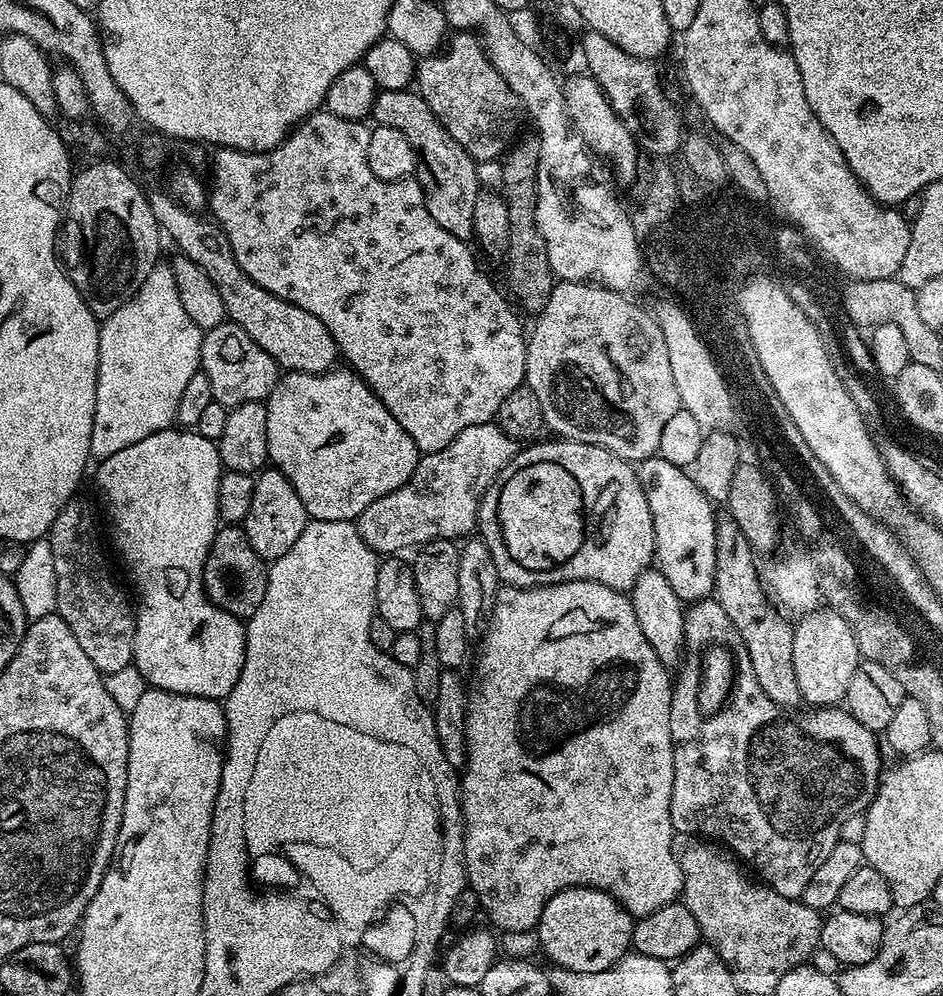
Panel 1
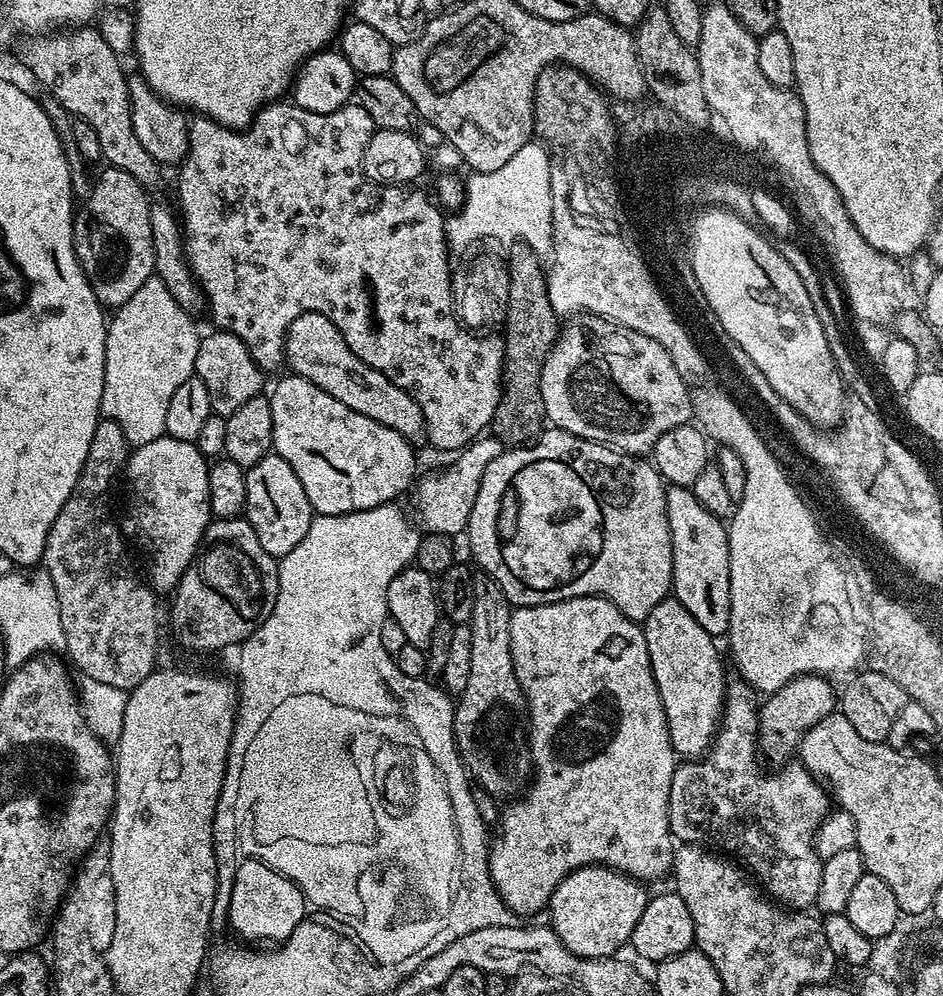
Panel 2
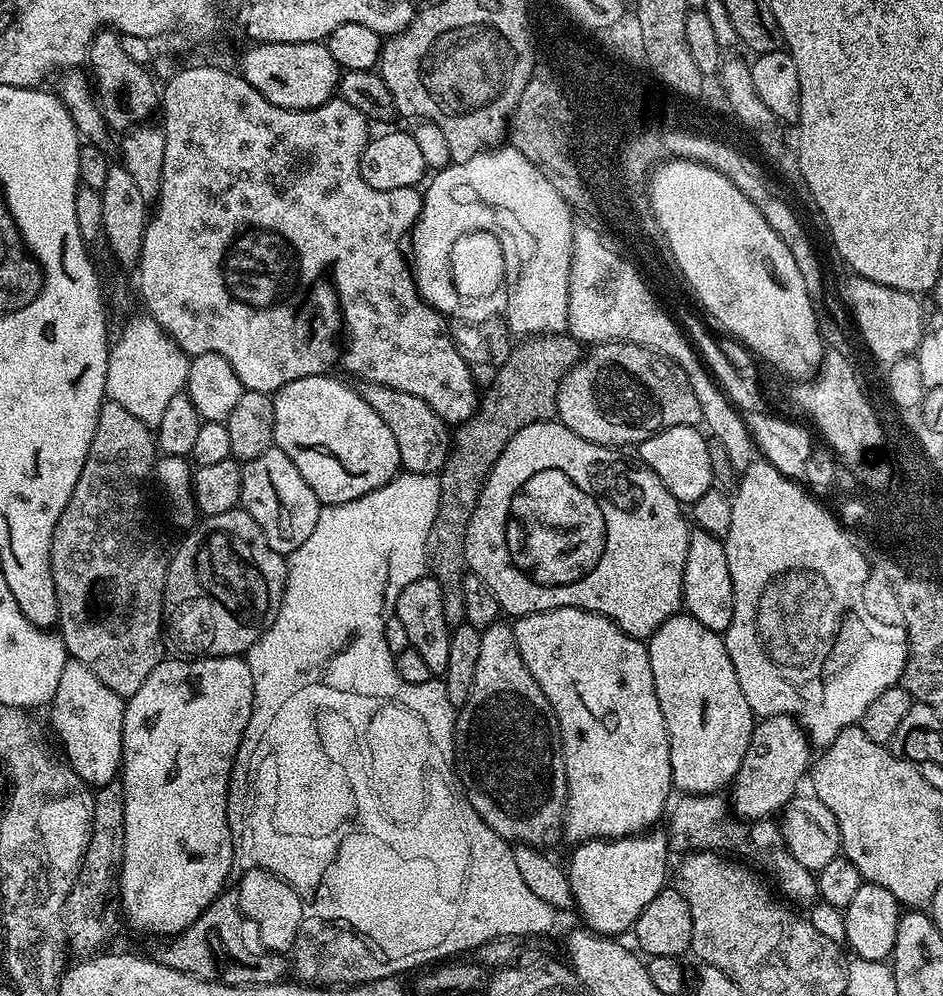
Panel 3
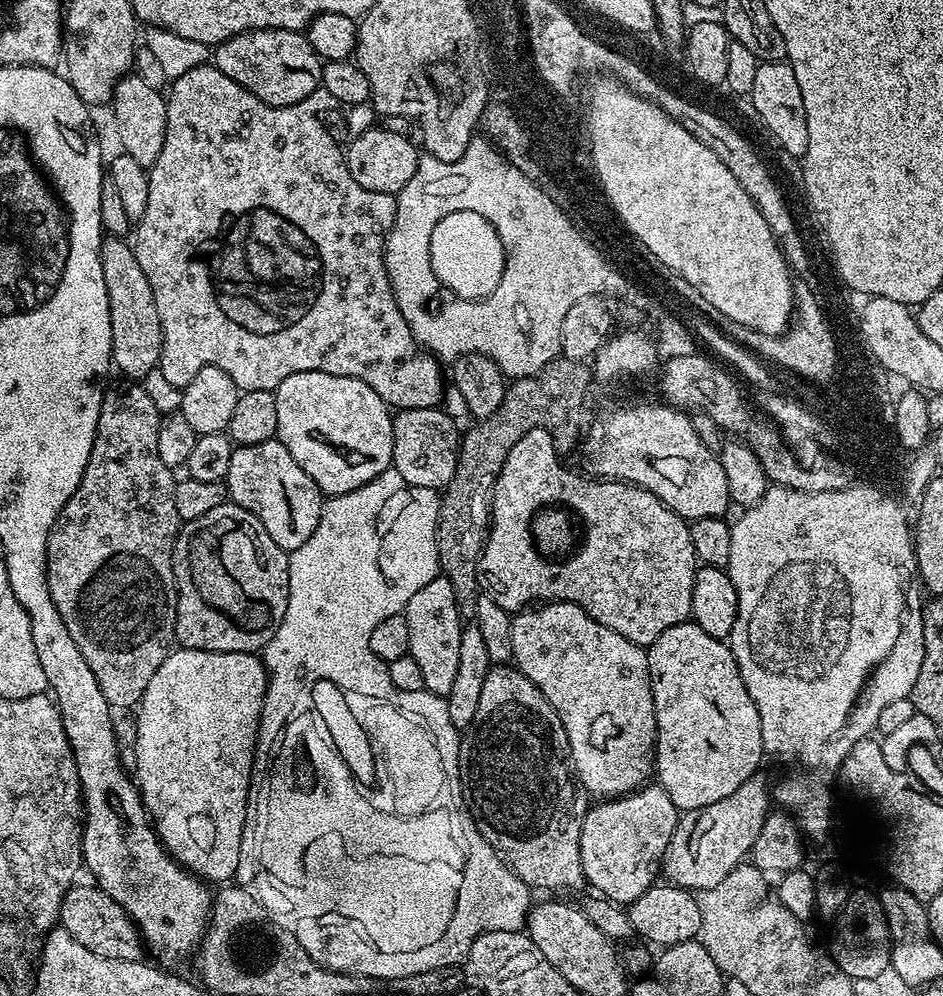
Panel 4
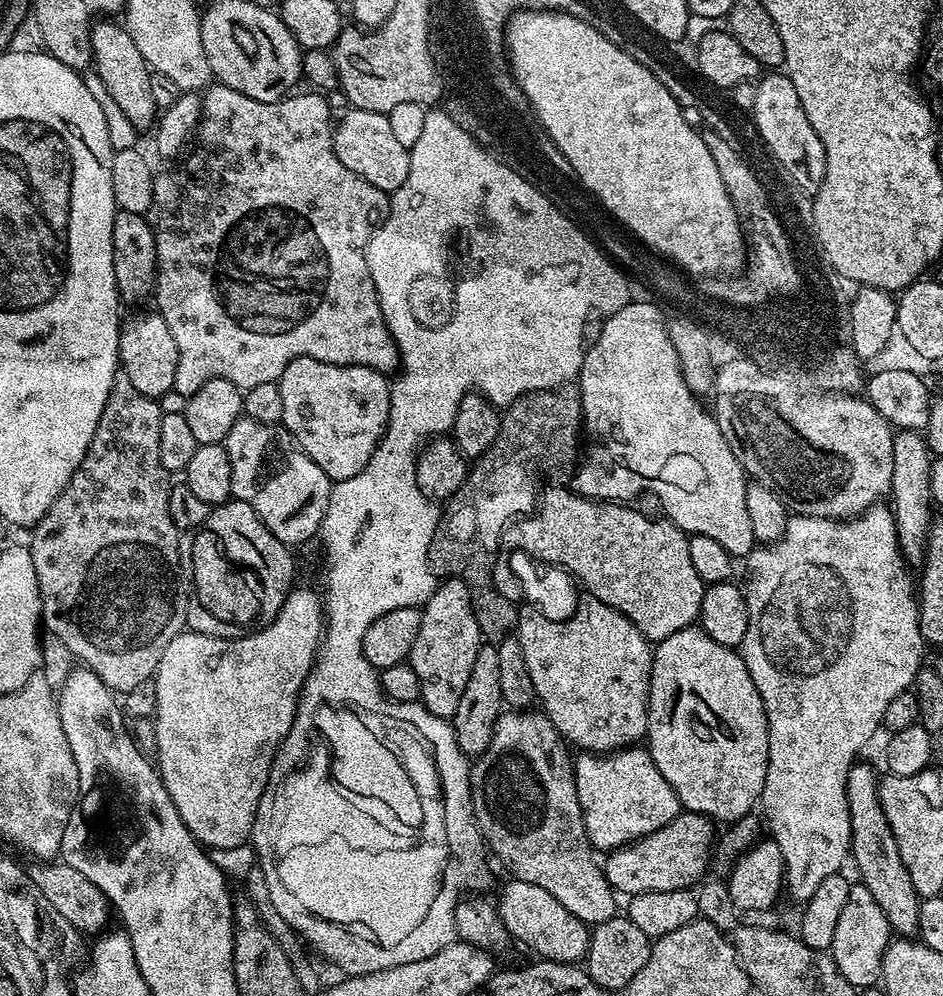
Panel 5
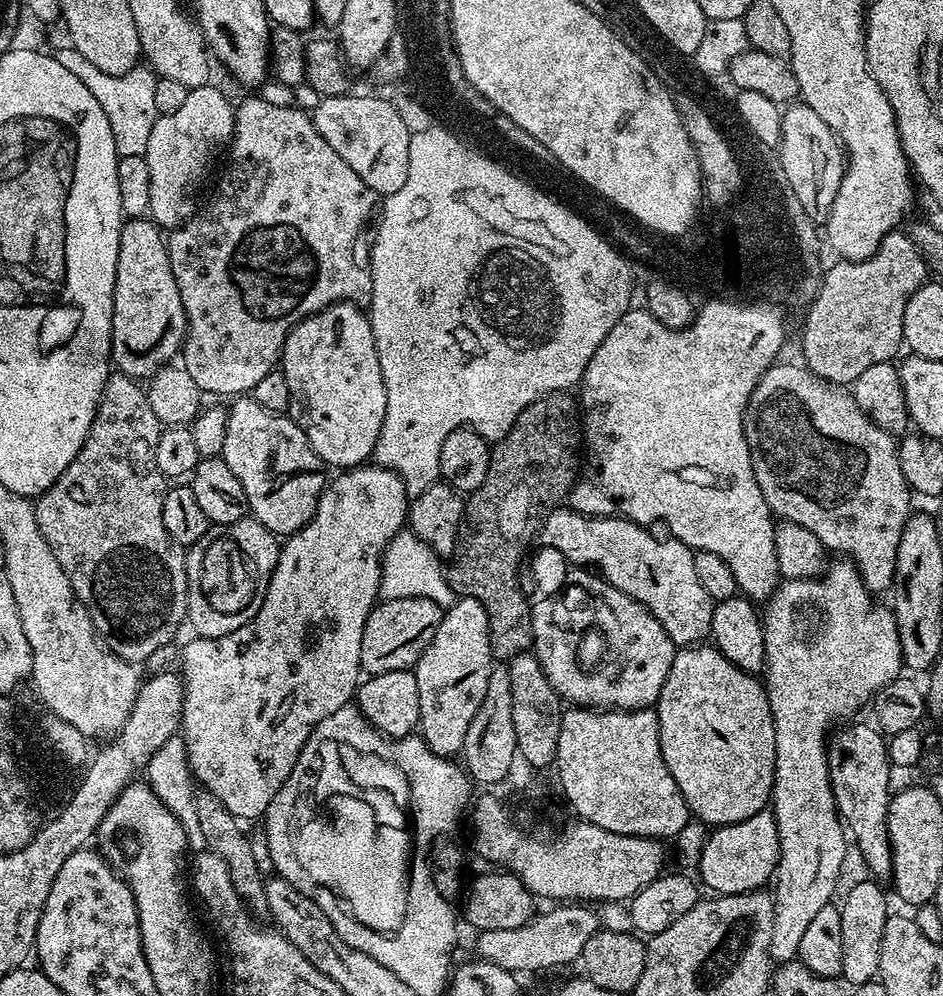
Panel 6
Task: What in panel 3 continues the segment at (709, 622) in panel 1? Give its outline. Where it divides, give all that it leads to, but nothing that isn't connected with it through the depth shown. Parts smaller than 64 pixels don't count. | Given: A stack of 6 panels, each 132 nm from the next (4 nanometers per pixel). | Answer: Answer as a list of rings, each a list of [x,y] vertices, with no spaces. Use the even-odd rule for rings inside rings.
[[[720,794],[711,796],[681,795],[680,801],[677,804],[675,801],[671,805],[666,816],[669,849],[673,853],[680,852],[679,854],[687,854],[693,850],[723,850],[725,853],[735,854],[737,857],[745,856],[745,858],[740,858],[759,869],[765,877],[768,875],[780,887],[781,894],[779,893],[779,895],[785,901],[793,900],[793,902],[788,902],[793,905],[805,904],[805,906],[817,903],[816,876],[810,870],[806,870],[806,866],[802,866],[802,862],[798,862],[798,858],[794,858],[790,854],[788,844],[784,841],[781,825],[772,818],[737,822],[730,815],[729,801],[725,797],[723,800],[722,797],[723,795]]]

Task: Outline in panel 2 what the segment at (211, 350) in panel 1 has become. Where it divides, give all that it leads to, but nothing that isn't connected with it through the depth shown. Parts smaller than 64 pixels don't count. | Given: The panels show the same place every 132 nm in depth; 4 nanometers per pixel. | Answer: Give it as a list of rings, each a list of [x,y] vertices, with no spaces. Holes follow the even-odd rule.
[[[212,330],[209,336],[205,335],[198,346],[198,358],[196,359],[196,371],[194,373],[202,382],[206,382],[206,394],[210,394],[210,406],[213,413],[218,416],[227,417],[238,410],[238,406],[250,402],[250,398],[261,395],[265,391],[265,373],[260,371],[260,367],[254,362],[250,350],[232,332],[222,332]]]

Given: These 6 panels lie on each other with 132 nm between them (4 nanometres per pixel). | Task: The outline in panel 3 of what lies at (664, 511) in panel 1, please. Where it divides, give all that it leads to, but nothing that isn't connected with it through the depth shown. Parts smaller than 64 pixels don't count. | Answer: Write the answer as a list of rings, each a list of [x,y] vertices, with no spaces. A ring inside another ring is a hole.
[[[699,530],[689,535],[684,571],[683,607],[687,615],[702,622],[702,626],[721,634],[727,632],[730,618],[734,618],[734,586],[730,578],[730,566],[726,562],[724,540],[721,537]]]

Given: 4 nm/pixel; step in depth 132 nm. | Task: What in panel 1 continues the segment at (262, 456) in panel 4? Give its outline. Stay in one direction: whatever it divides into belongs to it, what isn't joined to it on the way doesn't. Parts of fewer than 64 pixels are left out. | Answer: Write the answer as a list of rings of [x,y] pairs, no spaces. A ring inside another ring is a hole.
[[[268,466],[255,477],[254,502],[250,502],[250,514],[246,514],[242,525],[246,538],[250,538],[250,546],[260,555],[265,562],[282,558],[298,537],[302,530],[310,523],[306,506],[302,506],[302,498],[290,486],[286,474],[282,474],[275,466]]]

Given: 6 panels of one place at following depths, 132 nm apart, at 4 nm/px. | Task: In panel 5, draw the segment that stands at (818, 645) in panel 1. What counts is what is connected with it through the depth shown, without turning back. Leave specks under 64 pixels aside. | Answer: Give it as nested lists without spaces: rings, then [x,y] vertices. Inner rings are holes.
[[[681,811],[654,834],[633,840],[623,848],[613,848],[603,857],[604,877],[617,893],[631,898],[654,890],[691,889],[705,879],[714,849],[713,821],[697,812]]]

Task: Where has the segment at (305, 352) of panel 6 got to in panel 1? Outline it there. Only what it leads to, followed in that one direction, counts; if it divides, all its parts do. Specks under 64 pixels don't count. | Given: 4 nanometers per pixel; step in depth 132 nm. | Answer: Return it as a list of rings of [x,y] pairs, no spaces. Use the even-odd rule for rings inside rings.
[[[352,370],[340,371],[318,374],[288,372],[277,379],[266,401],[269,461],[278,471],[286,474],[312,520],[355,521],[362,510],[370,506],[370,502],[378,502],[378,498],[386,498],[386,494],[401,488],[414,474],[422,455],[414,446],[410,434],[402,430],[394,414],[386,410],[386,406],[359,375]]]

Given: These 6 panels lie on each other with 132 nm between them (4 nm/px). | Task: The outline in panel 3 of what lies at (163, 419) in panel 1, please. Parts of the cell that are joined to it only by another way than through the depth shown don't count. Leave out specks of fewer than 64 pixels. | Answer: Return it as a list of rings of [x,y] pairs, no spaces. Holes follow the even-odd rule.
[[[136,316],[120,332],[120,341],[108,353],[108,377],[104,391],[107,399],[118,402],[134,418],[155,426],[162,418],[170,398],[185,391],[188,383],[189,356],[158,326],[154,317]]]

